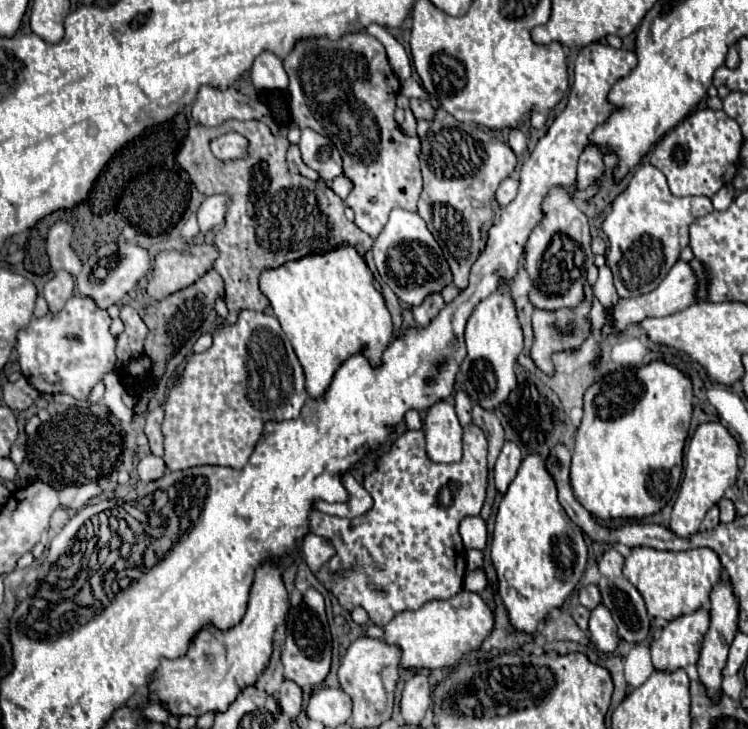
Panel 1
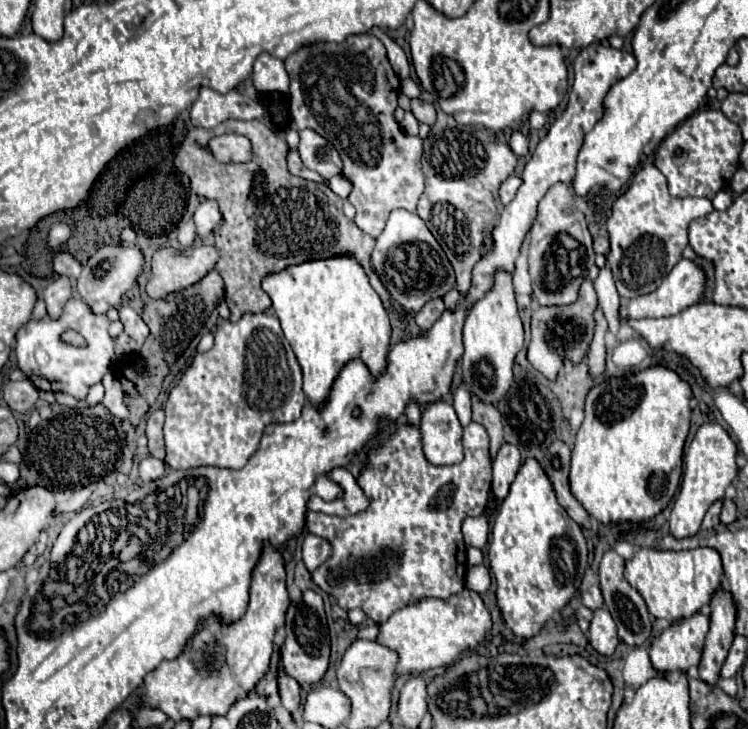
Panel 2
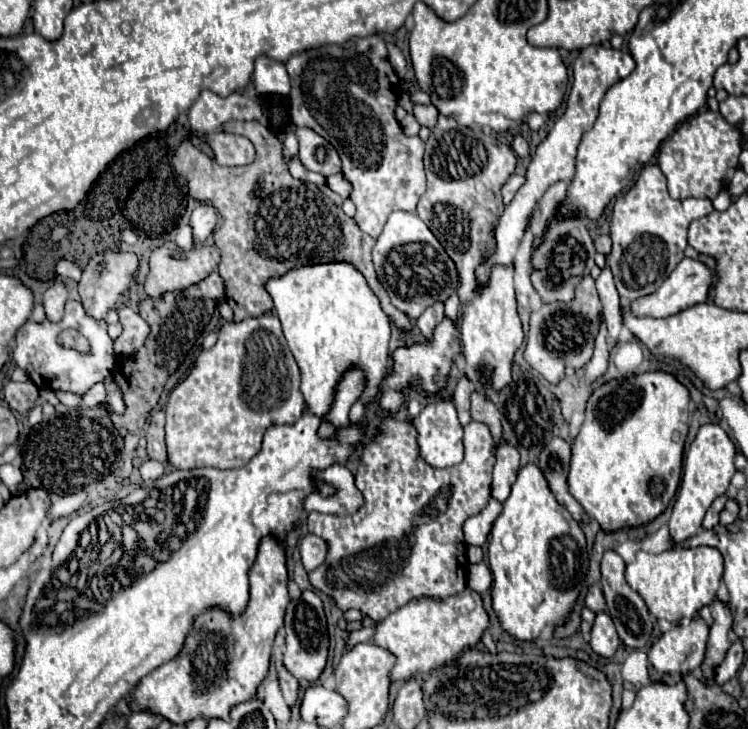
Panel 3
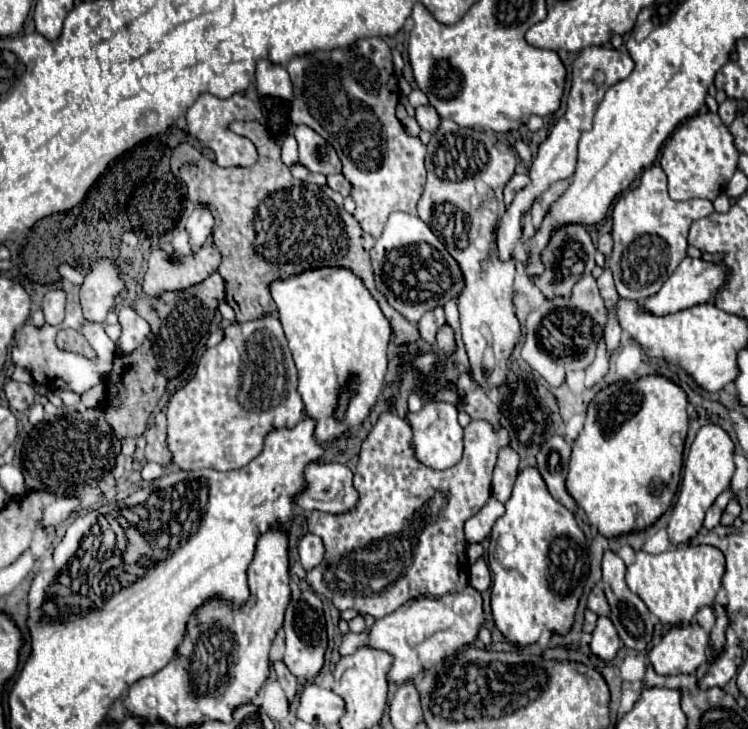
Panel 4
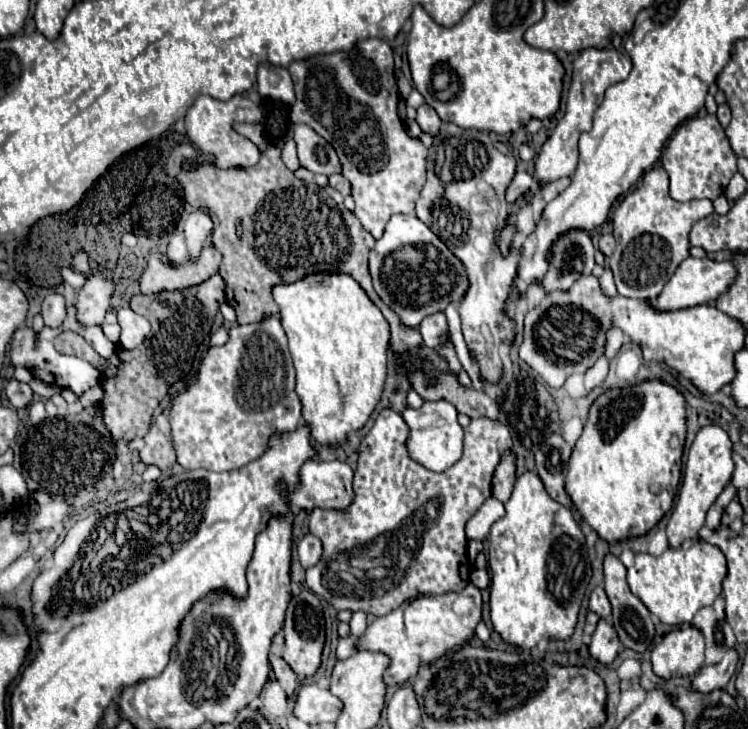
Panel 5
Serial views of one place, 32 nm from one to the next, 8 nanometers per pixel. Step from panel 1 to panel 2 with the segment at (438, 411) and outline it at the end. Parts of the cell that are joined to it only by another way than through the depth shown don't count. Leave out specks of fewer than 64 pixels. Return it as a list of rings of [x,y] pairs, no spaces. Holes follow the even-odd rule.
[[[438,400],[426,406],[420,432],[426,458],[432,464],[458,464],[462,460],[462,426],[452,404]]]

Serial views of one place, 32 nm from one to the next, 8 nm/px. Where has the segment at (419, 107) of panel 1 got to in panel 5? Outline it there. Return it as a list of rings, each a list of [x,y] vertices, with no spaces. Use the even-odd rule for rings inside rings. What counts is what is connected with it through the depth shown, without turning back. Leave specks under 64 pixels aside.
[[[424,104],[424,106],[420,106],[418,108],[418,116],[416,116],[416,122],[420,124],[420,128],[424,130],[424,132],[428,132],[428,134],[438,134],[438,130],[442,128],[442,120],[440,120],[440,116],[434,112],[434,108],[430,108],[428,104]]]

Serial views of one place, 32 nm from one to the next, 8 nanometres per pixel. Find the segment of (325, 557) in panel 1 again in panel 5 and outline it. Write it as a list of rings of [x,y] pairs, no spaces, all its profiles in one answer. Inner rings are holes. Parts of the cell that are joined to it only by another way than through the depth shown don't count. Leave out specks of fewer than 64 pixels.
[[[306,534],[300,542],[298,542],[298,556],[300,556],[300,564],[304,568],[312,568],[320,562],[322,558],[322,542],[312,536],[312,534]]]

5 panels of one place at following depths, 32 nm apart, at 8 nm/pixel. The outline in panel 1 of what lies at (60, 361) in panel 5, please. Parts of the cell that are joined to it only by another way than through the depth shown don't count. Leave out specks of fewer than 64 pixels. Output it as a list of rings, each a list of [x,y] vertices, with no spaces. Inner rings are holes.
[[[72,296],[66,302],[66,306],[56,314],[48,312],[42,318],[32,318],[32,322],[18,332],[16,352],[18,352],[22,374],[38,392],[46,392],[46,394],[62,392],[74,396],[76,400],[88,400],[94,384],[102,380],[108,372],[112,372],[116,366],[116,354],[114,354],[116,338],[110,334],[110,322],[112,318],[108,316],[108,312],[98,308],[98,304],[86,296]]]

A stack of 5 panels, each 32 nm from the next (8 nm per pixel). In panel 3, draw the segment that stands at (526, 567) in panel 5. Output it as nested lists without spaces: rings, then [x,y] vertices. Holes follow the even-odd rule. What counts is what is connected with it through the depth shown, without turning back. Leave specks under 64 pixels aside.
[[[534,462],[520,468],[512,492],[502,506],[488,546],[494,578],[492,602],[502,628],[514,638],[530,642],[540,636],[546,624],[562,624],[574,606],[588,572],[586,538],[578,522],[556,502],[550,484]]]

